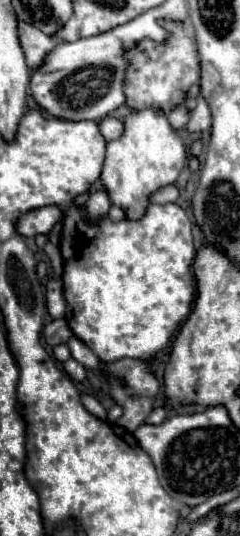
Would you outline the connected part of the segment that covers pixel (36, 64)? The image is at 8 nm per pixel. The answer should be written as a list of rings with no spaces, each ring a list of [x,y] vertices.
[[[20,22],[18,32],[20,32],[20,44],[24,48],[26,62],[28,62],[30,70],[40,68],[42,60],[56,46],[56,40],[50,38],[50,36],[46,36],[42,30],[38,30],[38,28],[34,28],[34,26],[26,24],[26,22]]]

